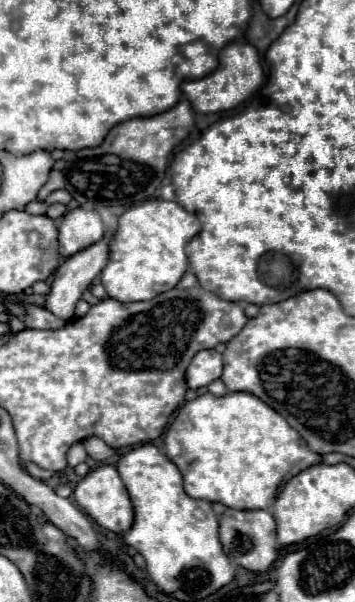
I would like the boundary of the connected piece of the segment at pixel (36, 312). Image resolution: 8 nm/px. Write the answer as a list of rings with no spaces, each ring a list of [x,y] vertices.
[[[24,304],[26,306],[26,318],[24,324],[26,328],[44,328],[44,330],[56,330],[62,328],[66,322],[54,316],[50,310],[34,304]]]

